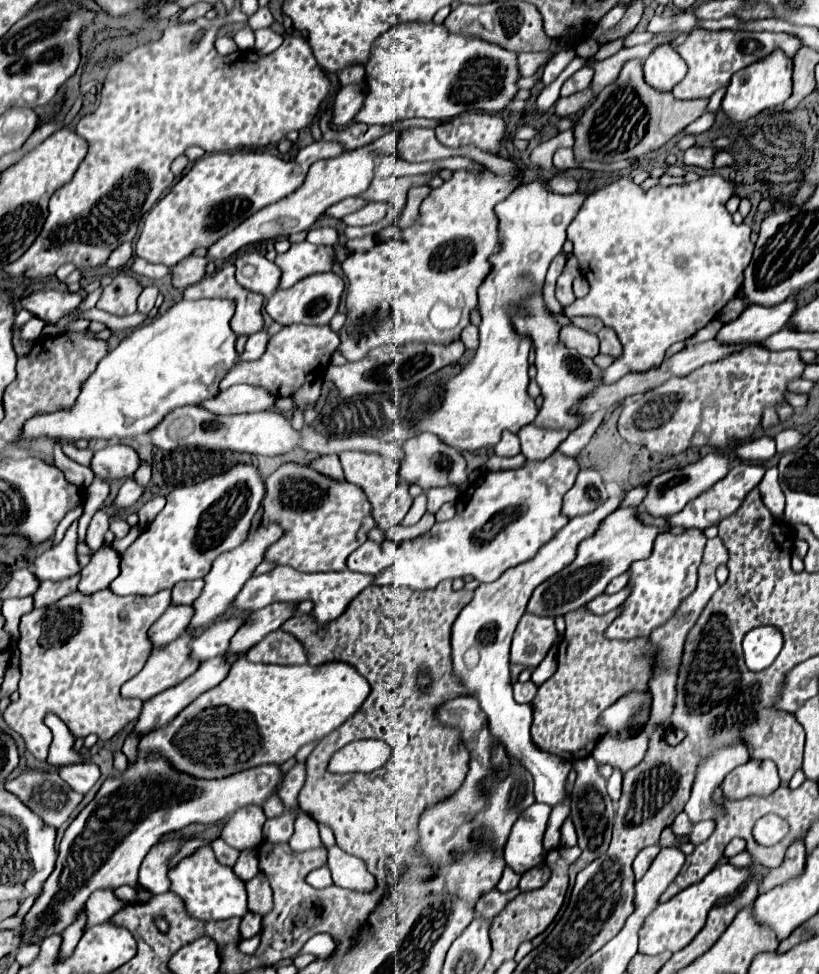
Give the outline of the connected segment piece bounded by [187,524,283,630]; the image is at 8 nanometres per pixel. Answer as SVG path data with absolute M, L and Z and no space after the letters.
M277 524L253 526L253 528L249 530L247 540L245 540L241 546L237 546L237 548L231 550L231 552L221 554L221 556L213 562L213 568L211 568L209 574L205 576L205 588L203 588L201 596L193 602L195 614L193 614L193 618L191 618L189 626L187 626L189 630L207 628L209 624L213 624L215 620L219 620L219 618L225 614L225 610L233 604L233 600L235 600L235 596L239 594L239 590L243 588L243 584L251 578L251 574L253 574L253 570L257 568L257 564L263 560L265 550L267 550L275 540L279 540L281 534L283 534L283 532L281 532L281 526L277 526Z

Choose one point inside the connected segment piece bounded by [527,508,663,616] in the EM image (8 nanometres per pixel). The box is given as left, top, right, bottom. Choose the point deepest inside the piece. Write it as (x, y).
(622, 539)

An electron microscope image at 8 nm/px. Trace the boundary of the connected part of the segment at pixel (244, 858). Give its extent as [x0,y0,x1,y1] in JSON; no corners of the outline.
[233,848,259,880]

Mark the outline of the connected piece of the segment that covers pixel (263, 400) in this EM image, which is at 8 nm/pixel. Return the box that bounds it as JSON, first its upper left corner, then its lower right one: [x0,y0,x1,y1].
[201,384,277,414]

